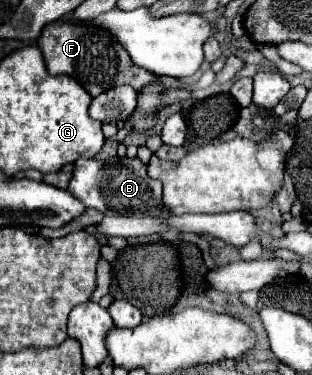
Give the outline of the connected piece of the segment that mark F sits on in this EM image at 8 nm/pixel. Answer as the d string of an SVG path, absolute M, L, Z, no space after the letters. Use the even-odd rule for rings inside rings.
M60 18L42 30L36 44L44 56L50 74L68 74L76 78L92 98L112 86L130 84L134 90L140 90L146 84L156 82L156 78L148 70L136 66L130 60L130 54L120 46L120 42L116 40L116 36L112 36L112 32L96 24Z

